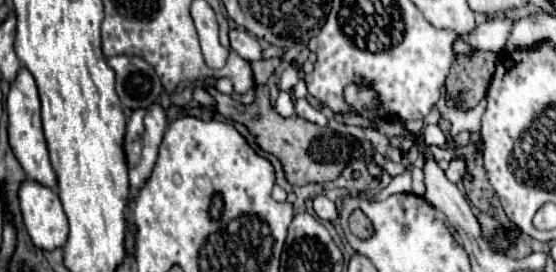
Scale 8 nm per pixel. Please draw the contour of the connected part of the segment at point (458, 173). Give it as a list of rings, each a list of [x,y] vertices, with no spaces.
[[[460,154],[452,156],[450,166],[448,166],[448,170],[446,170],[446,176],[448,176],[448,180],[452,180],[452,182],[462,182],[464,178],[468,178],[466,162],[464,162],[464,158],[462,158]]]

